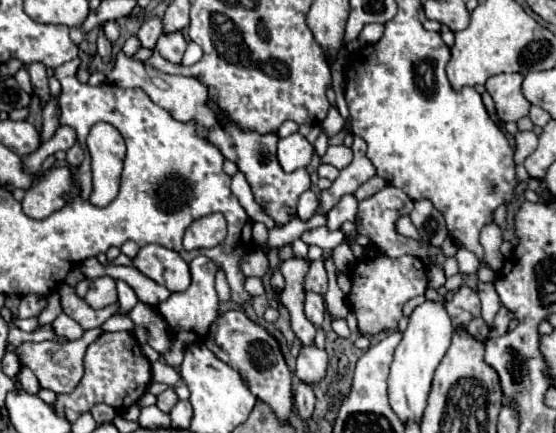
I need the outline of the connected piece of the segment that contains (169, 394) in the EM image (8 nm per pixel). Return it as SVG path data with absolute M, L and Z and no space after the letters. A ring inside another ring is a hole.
M166 389L164 393L160 393L160 395L158 395L158 403L156 403L156 405L158 405L158 409L160 409L160 411L168 413L168 411L174 407L174 403L176 403L176 401L178 401L176 393L174 393L172 389Z

